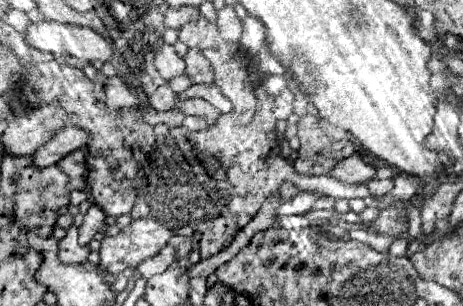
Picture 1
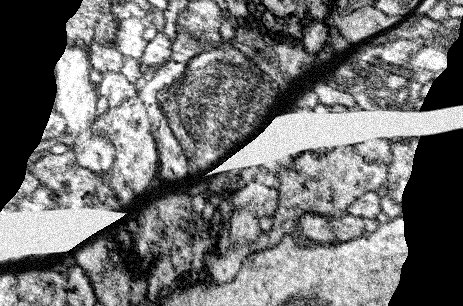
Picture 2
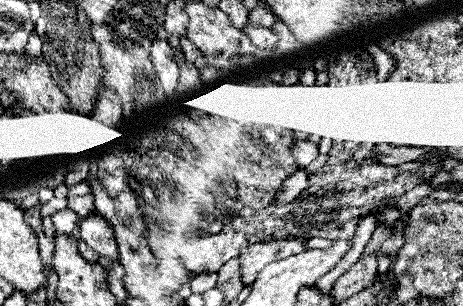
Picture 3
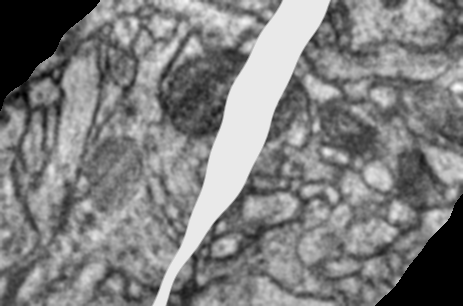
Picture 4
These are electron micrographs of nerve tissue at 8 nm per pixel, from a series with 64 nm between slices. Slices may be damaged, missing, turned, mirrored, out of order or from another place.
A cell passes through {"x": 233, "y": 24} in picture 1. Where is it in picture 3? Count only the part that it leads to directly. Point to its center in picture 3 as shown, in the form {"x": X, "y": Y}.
{"x": 237, "y": 11}

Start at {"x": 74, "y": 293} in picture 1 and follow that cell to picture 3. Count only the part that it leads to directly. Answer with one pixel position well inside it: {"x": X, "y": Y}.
{"x": 17, "y": 257}

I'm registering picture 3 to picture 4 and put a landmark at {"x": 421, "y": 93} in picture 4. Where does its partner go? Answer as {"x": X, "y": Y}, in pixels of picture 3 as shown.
{"x": 65, "y": 74}

